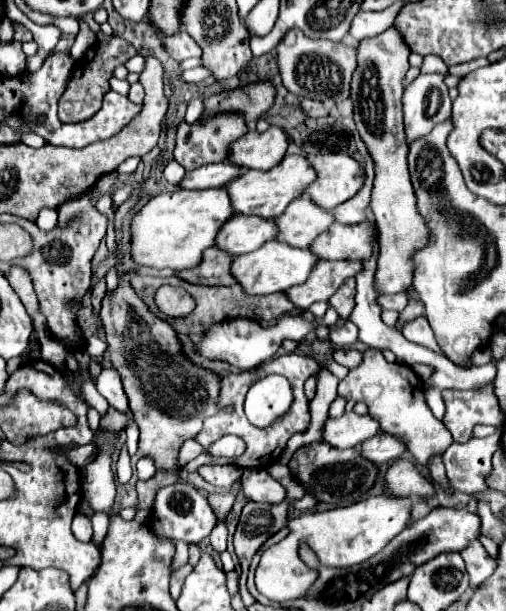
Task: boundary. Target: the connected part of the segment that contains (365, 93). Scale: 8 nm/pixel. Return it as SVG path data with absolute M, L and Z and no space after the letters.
M391 26L383 34L361 40L357 48L357 70L351 82L351 100L355 104L357 130L375 162L375 182L371 196L371 212L379 228L381 252L375 272L375 288L379 294L403 292L411 284L411 256L429 240L427 226L415 208L415 194L407 170L407 142L401 124L401 96L405 92L405 72L409 70L409 48Z

